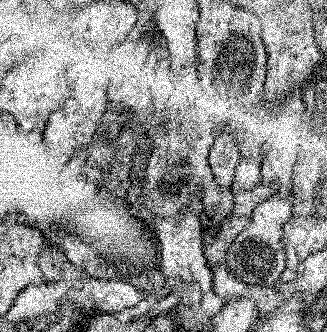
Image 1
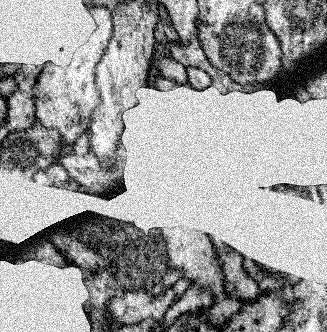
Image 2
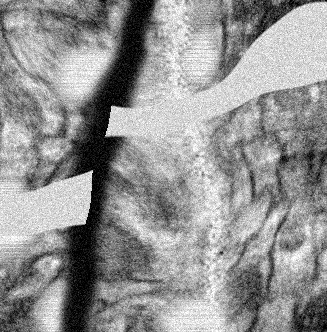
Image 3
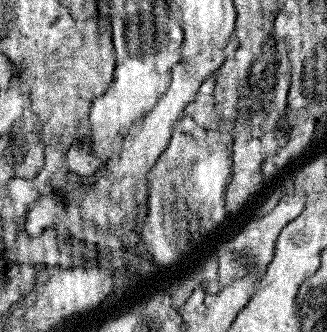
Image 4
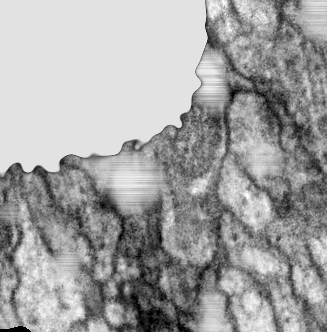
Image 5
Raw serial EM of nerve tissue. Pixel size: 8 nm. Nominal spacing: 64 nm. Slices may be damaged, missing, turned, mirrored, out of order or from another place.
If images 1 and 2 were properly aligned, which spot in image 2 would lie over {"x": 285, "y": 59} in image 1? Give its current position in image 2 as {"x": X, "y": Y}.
{"x": 297, "y": 45}

